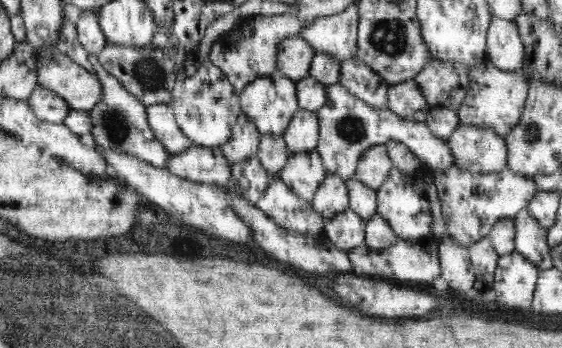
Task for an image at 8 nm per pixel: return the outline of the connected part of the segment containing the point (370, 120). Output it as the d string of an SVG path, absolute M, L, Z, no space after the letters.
M340 82L326 86L326 103L316 114L319 133L316 151L324 162L326 173L336 174L342 179L348 180L353 177L357 161L366 148L392 140L408 146L425 167L448 171L455 166L448 144L442 138L434 136L425 122L407 120L388 108L372 107L352 95Z

